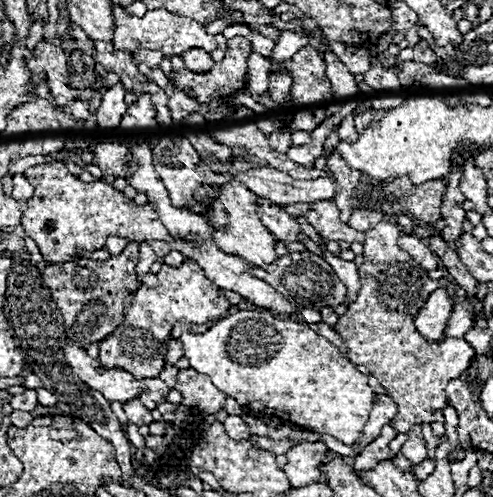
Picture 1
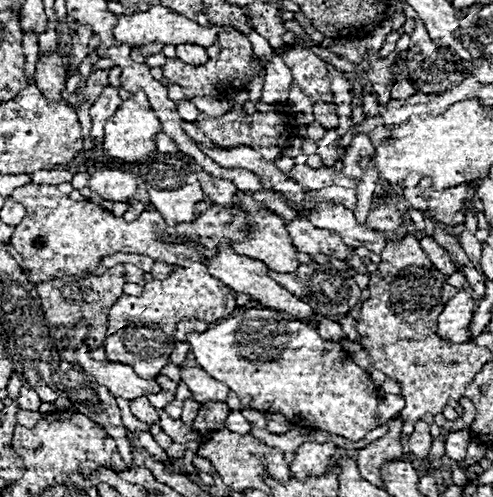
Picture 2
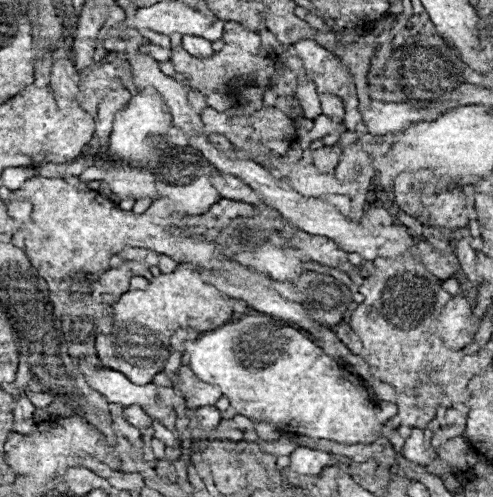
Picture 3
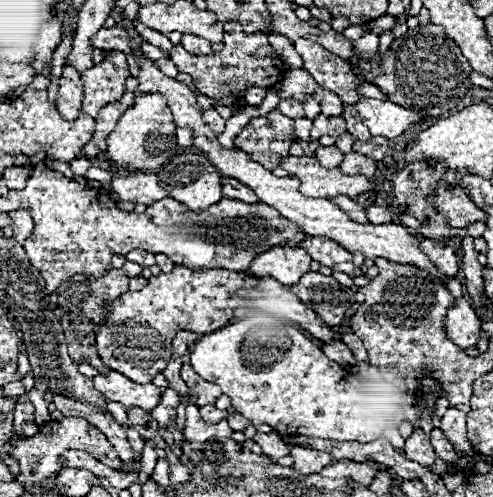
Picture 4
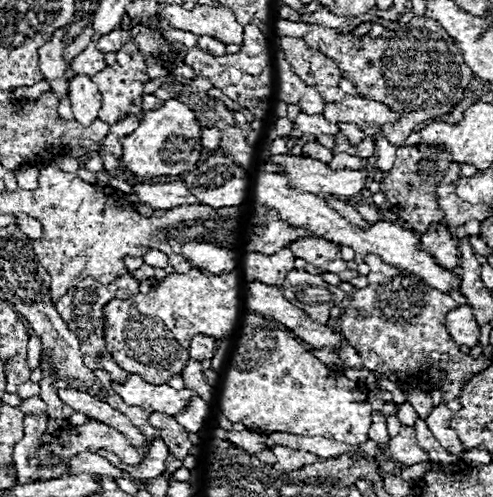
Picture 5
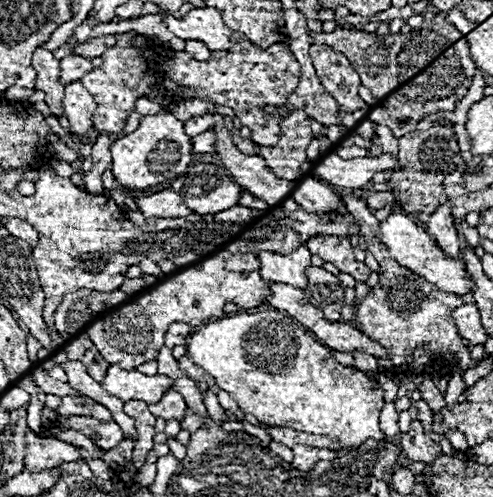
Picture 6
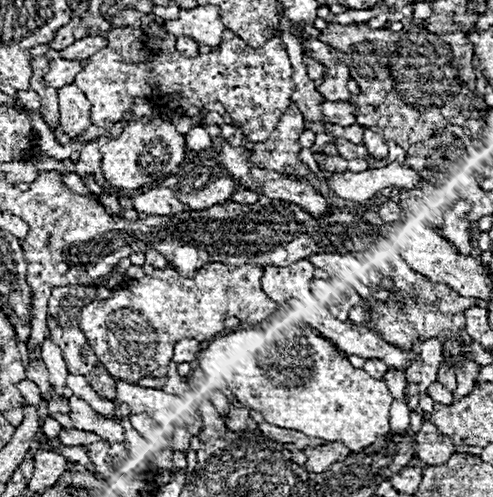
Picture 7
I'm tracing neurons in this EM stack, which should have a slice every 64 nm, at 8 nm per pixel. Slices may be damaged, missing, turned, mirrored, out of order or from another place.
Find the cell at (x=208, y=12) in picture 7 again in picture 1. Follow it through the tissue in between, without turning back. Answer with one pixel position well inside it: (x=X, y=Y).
(x=160, y=29)

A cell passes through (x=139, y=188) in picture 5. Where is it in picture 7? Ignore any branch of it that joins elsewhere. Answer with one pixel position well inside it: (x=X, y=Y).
(x=161, y=201)

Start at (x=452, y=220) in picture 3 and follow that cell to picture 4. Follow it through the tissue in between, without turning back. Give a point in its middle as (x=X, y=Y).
(x=455, y=204)

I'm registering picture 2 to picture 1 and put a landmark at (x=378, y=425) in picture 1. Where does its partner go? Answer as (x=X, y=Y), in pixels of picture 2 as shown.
(x=381, y=420)

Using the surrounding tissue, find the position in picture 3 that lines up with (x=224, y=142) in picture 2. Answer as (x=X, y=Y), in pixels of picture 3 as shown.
(x=232, y=136)

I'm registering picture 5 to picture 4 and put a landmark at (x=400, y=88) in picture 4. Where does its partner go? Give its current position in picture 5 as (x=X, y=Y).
(x=389, y=87)

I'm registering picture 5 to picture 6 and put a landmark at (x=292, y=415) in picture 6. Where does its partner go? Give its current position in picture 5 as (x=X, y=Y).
(x=277, y=419)

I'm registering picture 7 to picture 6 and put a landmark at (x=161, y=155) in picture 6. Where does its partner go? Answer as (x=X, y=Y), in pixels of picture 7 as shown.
(x=151, y=151)

